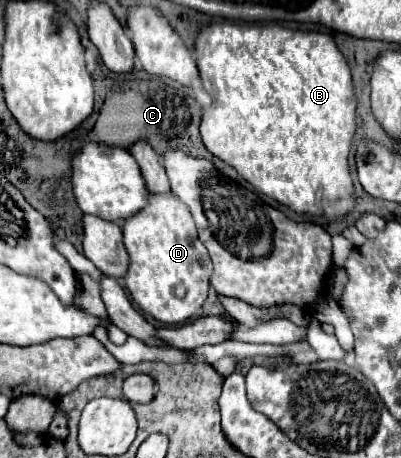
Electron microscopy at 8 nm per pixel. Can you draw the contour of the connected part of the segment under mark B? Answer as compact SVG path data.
M209 22L197 30L195 36L195 58L199 66L199 80L207 94L211 96L211 106L203 108L199 132L203 138L203 144L207 150L215 156L219 156L223 162L233 166L247 182L251 182L259 192L271 196L273 200L289 206L293 212L309 212L309 214L325 214L327 218L341 218L345 212L349 212L355 206L353 196L353 182L349 176L347 166L347 154L351 146L351 136L355 132L355 92L351 84L351 72L343 58L343 54L337 50L333 38L325 32L315 30L291 30L283 28L281 24L237 24L237 22Z

